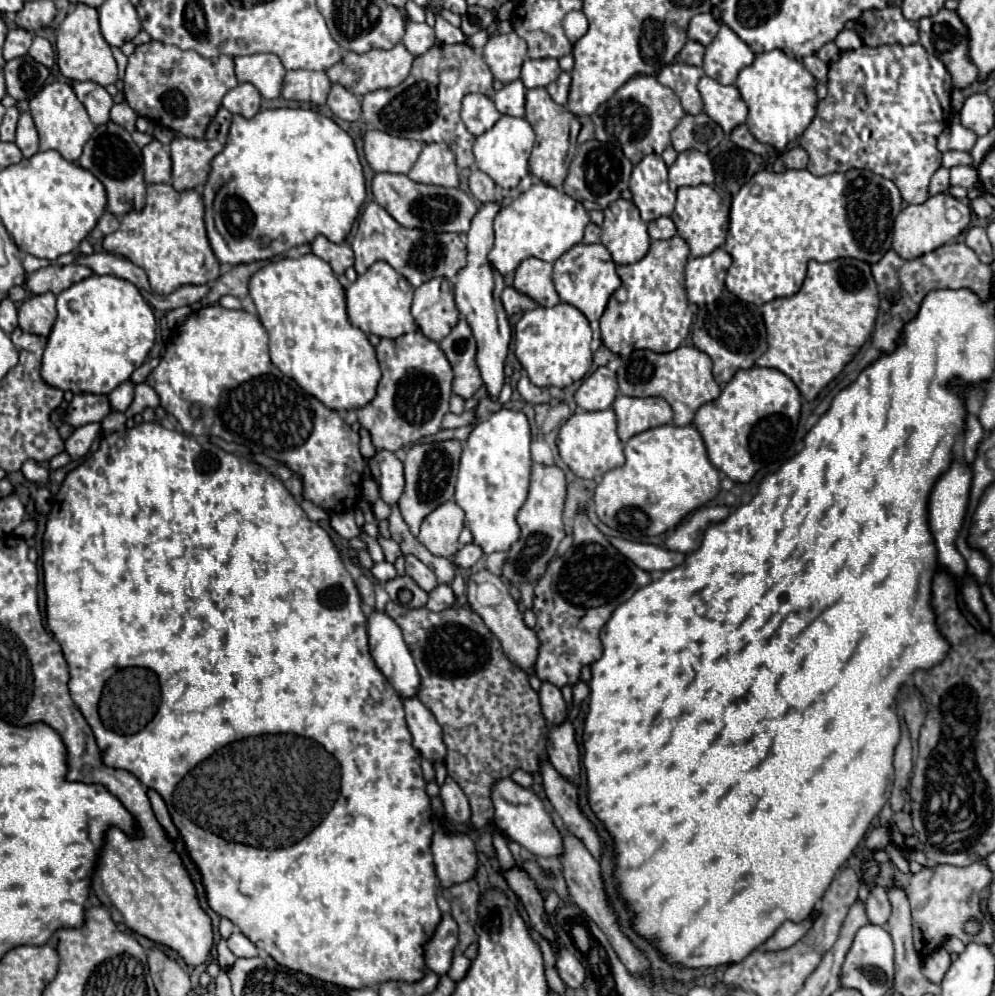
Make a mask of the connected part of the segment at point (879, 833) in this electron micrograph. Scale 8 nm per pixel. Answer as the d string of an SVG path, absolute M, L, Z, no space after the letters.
M873 828L865 844L867 844L867 848L869 848L871 852L887 848L887 846L891 844L891 838L889 838L889 830L887 830L887 828Z

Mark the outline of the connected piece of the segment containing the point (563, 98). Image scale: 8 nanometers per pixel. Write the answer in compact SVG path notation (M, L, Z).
M561 72L559 78L547 86L547 92L551 94L551 98L553 98L557 104L565 104L565 102L567 102L569 84L571 84L571 74L569 74L569 72Z

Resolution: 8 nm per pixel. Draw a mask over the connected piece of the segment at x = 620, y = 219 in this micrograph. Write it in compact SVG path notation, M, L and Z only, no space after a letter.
M619 198L607 206L601 226L601 244L611 252L617 264L635 264L645 258L651 238L633 202Z

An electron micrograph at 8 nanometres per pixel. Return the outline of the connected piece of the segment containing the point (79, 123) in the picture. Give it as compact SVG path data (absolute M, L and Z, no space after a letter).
M53 82L53 84L45 86L29 102L29 110L31 110L31 116L33 116L37 132L39 132L41 150L57 150L65 160L75 162L81 156L83 146L91 138L91 134L95 130L95 124L89 120L89 114L85 110L85 106L77 100L71 84Z

